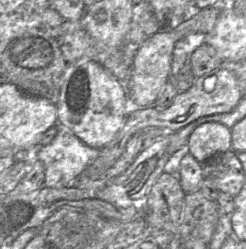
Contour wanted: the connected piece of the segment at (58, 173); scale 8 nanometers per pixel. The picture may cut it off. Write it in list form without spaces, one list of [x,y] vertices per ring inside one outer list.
[[[59,122],[57,134],[51,143],[36,149],[37,159],[45,167],[45,186],[65,188],[88,168],[100,155],[101,149],[83,143],[71,130]]]

